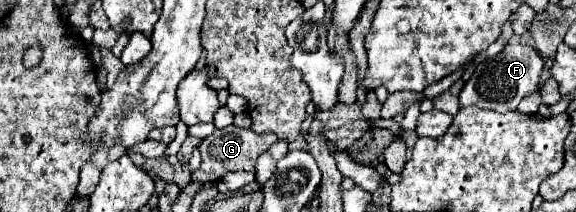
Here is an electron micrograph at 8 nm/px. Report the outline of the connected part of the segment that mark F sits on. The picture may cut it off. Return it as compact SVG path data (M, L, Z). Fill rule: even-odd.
M507 44L503 52L499 52L493 58L485 58L481 64L477 64L473 76L467 80L459 94L461 106L477 106L481 110L493 110L493 112L511 112L517 110L519 102L539 90L539 76L545 62L527 44Z

